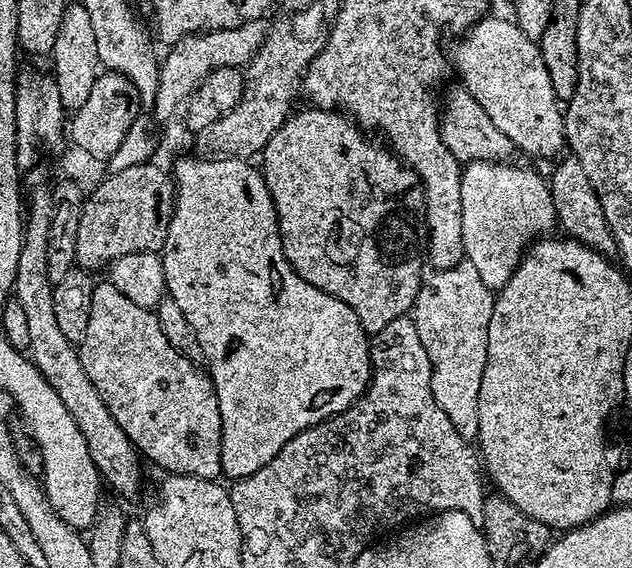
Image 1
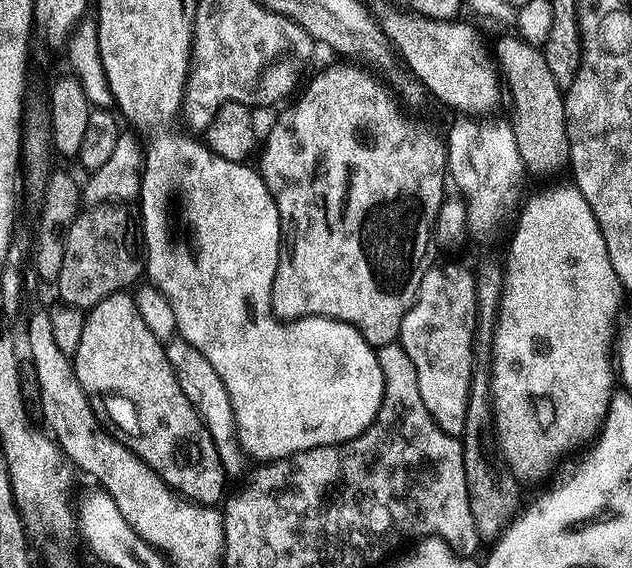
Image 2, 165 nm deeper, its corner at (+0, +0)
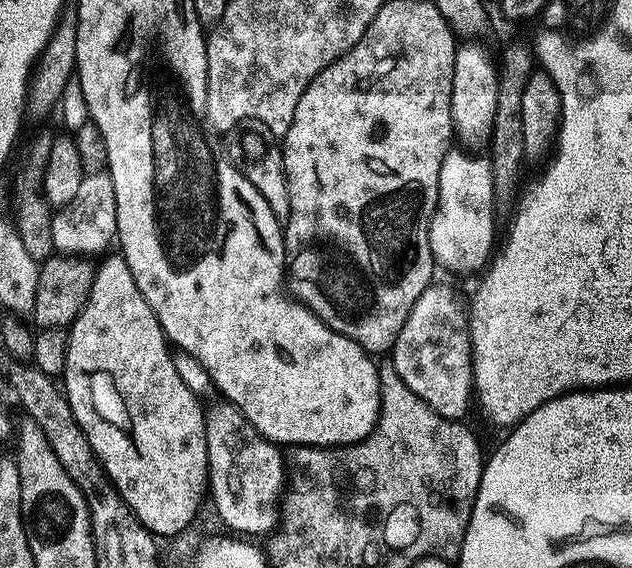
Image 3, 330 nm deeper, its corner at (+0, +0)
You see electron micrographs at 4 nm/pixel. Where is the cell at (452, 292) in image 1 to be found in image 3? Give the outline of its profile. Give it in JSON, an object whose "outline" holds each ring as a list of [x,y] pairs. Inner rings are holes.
{"outline":[[[433,282],[414,302],[406,326],[390,353],[392,364],[402,382],[425,400],[438,415],[457,422],[465,419],[468,399],[474,396],[472,378],[472,333],[470,312],[463,300],[448,284]]]}

